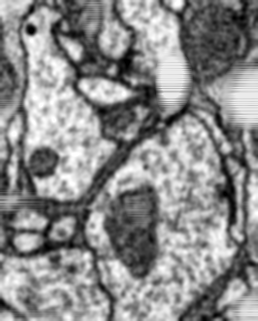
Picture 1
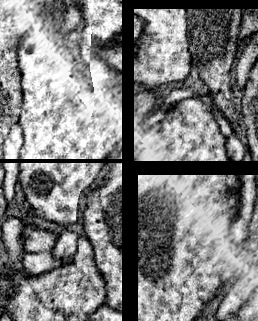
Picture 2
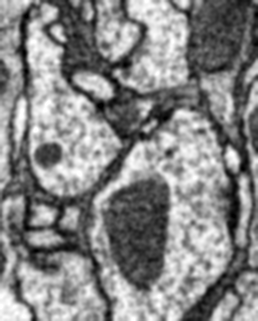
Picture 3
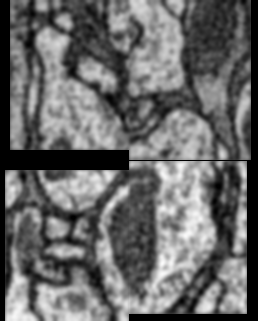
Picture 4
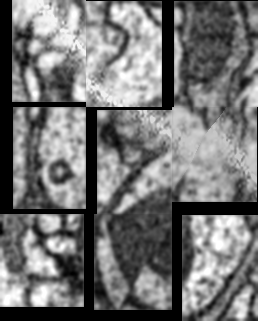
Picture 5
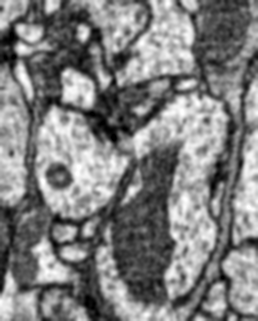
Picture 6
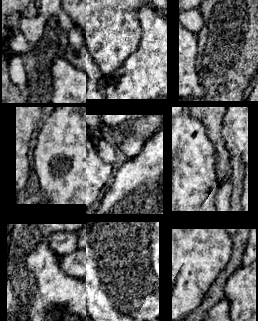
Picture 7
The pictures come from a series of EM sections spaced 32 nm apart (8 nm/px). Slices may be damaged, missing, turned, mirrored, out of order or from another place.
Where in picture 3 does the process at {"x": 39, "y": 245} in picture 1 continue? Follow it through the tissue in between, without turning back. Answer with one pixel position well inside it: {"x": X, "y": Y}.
{"x": 38, "y": 240}

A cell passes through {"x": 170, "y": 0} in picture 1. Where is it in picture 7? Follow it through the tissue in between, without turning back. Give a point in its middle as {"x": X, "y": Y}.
{"x": 192, "y": 19}

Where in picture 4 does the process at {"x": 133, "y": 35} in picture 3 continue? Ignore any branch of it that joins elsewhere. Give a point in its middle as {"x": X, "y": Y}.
{"x": 128, "y": 26}

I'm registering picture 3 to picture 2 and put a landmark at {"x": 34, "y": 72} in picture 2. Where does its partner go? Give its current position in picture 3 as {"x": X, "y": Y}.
{"x": 37, "y": 50}

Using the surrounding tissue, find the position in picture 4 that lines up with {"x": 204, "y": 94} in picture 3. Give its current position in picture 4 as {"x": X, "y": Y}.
{"x": 198, "y": 96}

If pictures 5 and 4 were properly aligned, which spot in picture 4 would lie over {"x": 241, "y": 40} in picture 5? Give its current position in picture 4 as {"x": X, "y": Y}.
{"x": 245, "y": 32}

